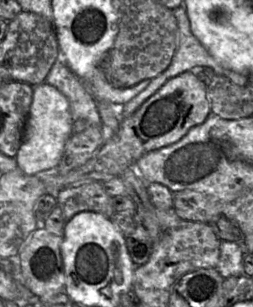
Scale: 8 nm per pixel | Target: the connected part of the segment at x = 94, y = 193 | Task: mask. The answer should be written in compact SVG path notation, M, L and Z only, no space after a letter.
M88 181L78 186L62 189L57 195L65 222L80 212L90 211L111 217L115 211L113 198L109 196L101 181Z

